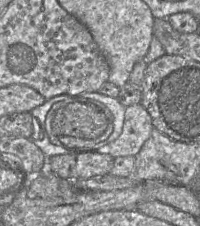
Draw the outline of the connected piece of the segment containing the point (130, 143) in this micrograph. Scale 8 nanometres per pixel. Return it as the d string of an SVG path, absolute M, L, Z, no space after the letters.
M141 103L130 105L125 110L121 135L112 142L97 146L96 151L113 158L136 156L151 136L153 128L152 118L145 107Z

